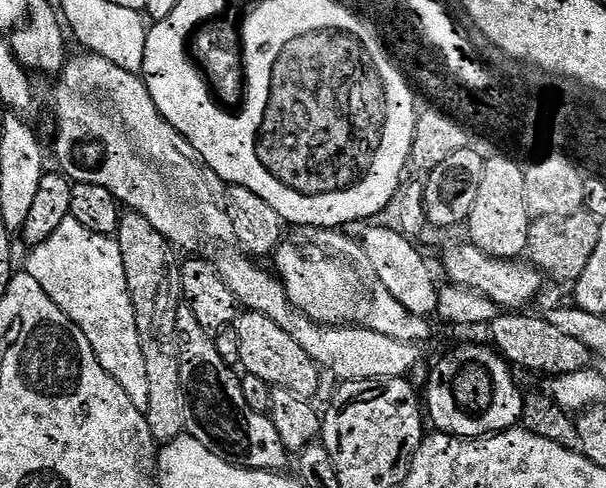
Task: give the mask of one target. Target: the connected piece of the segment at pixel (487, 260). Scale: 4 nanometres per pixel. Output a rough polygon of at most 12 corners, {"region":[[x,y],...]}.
{"region":[[449,246],[445,274],[517,312],[541,290],[525,260]]}

